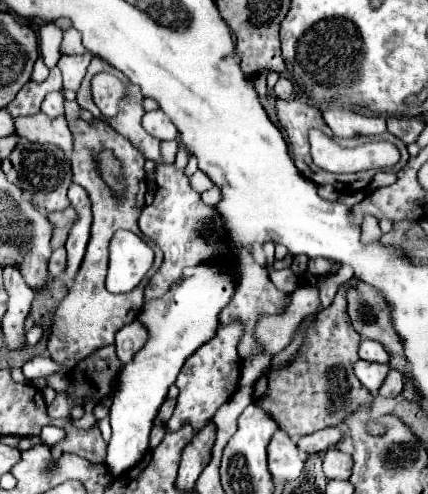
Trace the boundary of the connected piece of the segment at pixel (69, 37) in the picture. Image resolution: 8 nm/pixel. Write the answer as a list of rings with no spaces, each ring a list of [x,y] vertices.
[[[75,28],[65,30],[63,42],[61,42],[61,55],[81,55],[86,51],[83,42],[81,42],[81,34]]]

